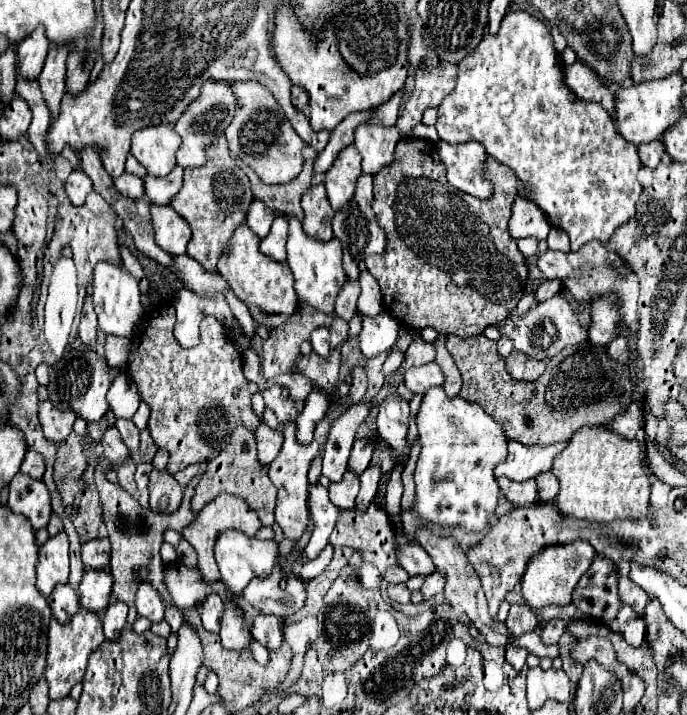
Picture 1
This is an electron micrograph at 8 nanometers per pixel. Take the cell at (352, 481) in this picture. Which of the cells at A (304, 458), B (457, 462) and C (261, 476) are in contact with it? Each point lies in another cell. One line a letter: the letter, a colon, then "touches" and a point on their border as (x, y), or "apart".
A: apart
B: apart
C: apart

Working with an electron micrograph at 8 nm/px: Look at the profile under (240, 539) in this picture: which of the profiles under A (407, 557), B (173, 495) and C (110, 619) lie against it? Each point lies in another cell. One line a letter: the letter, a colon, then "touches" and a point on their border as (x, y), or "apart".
A: apart
B: apart
C: apart

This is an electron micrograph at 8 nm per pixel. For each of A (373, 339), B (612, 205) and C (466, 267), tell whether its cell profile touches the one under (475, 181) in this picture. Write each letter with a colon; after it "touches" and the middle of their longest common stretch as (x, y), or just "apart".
A: apart
B: touches (465, 142)
C: touches (460, 189)

